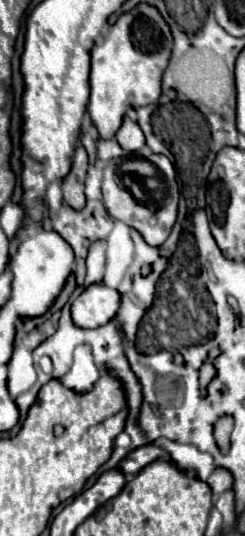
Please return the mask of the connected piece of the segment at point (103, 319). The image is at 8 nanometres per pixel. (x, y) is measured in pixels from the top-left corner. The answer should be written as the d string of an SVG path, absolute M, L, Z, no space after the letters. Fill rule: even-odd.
M94 283L72 303L72 319L78 327L94 329L112 321L118 309L120 293L104 283Z

